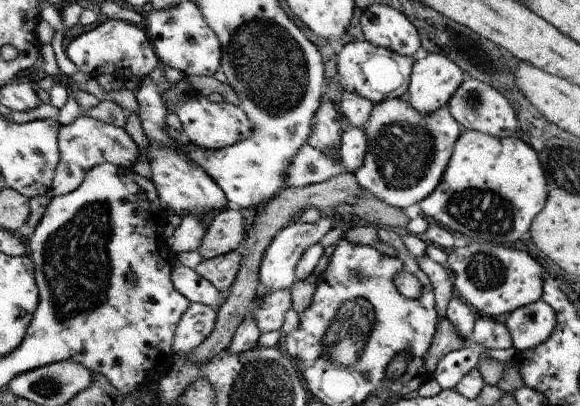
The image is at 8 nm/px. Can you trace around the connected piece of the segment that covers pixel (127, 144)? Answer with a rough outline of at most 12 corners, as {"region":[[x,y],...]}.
{"region":[[79,116],[58,133],[54,196],[99,163],[131,168],[139,147],[123,128]]}

